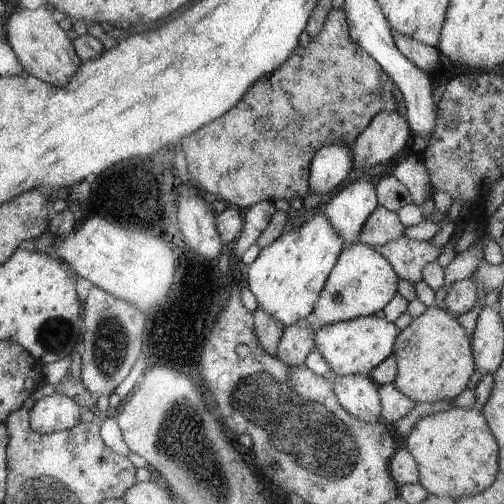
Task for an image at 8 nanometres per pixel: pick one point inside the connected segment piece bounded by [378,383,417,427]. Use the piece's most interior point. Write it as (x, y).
(395, 404)

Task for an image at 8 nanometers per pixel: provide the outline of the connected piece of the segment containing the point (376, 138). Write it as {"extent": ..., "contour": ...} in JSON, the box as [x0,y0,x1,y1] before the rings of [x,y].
{"extent":[350,111,410,170],"contour":[[[397,111],[379,112],[350,146],[354,170],[368,170],[394,160],[408,146],[410,132],[407,120]]]}

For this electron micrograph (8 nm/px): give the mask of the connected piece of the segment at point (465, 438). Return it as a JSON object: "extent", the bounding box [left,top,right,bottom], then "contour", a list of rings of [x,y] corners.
{"extent":[403,407,498,496],"contour":[[[454,407],[442,412],[433,412],[420,419],[406,442],[403,444],[412,453],[419,468],[419,483],[434,496],[474,496],[484,492],[494,484],[498,474],[498,446],[496,440],[482,416],[482,412],[472,408]]]}

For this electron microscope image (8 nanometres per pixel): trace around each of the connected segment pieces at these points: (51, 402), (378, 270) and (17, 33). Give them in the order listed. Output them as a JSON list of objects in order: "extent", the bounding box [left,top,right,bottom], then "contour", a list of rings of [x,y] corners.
[{"extent":[29,391,82,435],"contour":[[[58,391],[34,403],[29,410],[30,424],[41,435],[51,435],[76,426],[82,411],[72,398]]]},{"extent":[312,242,401,325],"contour":[[[361,242],[343,248],[314,305],[312,313],[318,318],[317,325],[377,315],[399,292],[401,280],[388,259],[370,245]]]},{"extent":[4,6,83,87],"contour":[[[42,6],[35,11],[21,8],[4,22],[5,40],[14,49],[26,74],[54,87],[66,86],[83,63],[75,51],[73,40],[58,23],[52,17],[49,6]]]}]

